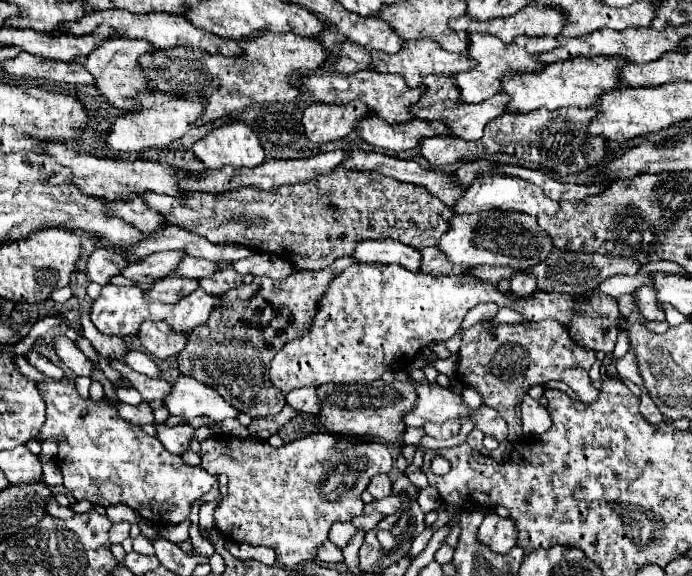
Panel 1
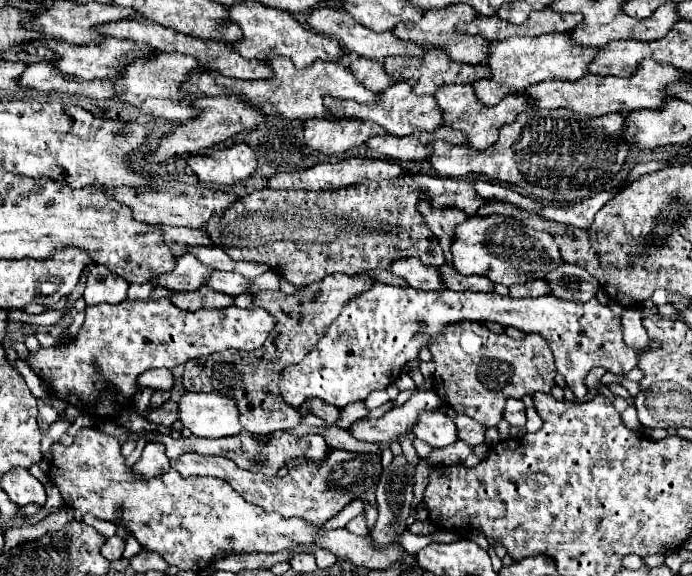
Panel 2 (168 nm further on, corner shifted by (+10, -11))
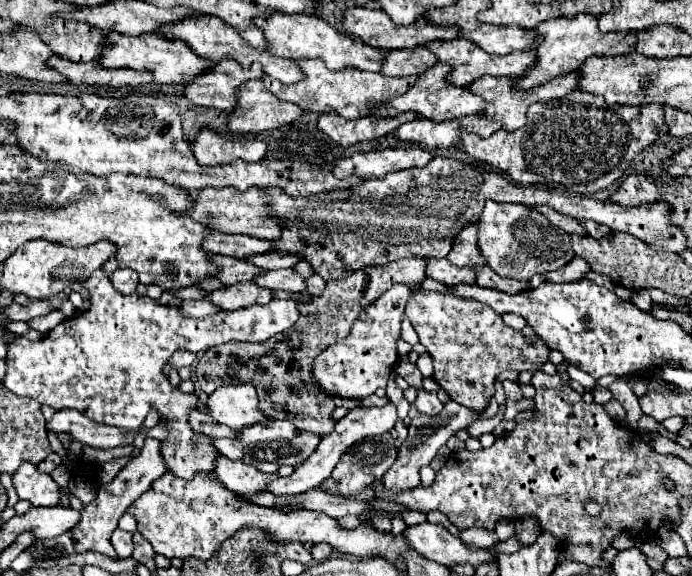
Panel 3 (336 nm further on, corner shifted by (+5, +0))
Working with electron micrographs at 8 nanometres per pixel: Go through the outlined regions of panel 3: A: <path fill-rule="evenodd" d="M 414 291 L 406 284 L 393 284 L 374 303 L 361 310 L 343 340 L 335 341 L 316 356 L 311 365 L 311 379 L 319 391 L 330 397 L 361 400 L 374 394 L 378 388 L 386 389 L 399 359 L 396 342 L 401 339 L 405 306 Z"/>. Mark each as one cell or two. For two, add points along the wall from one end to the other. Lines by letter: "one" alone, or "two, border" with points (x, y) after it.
A: one

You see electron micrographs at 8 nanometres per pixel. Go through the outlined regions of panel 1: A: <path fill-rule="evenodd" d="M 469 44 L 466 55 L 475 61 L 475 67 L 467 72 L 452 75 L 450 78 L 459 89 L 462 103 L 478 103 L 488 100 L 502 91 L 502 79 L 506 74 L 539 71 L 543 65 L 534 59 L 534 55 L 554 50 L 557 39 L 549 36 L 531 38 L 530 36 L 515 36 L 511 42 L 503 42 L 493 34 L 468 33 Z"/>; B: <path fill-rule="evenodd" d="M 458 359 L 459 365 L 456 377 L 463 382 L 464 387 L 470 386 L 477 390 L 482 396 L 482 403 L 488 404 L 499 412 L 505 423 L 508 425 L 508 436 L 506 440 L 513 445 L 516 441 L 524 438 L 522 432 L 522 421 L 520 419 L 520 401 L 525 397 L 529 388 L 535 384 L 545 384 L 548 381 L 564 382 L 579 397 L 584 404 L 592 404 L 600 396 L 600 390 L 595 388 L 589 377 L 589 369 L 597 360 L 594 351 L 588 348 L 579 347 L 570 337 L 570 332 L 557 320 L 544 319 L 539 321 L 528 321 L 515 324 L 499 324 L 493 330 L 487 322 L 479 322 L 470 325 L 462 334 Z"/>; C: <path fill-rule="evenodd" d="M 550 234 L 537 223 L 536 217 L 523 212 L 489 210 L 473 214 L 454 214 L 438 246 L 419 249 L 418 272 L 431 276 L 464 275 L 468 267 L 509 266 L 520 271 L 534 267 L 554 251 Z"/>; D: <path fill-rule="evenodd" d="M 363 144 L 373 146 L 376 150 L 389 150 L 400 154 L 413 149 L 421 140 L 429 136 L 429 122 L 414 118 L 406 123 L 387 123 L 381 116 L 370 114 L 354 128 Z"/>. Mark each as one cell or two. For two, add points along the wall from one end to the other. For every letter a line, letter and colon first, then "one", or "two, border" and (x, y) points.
A: one
B: one
C: two, border (437, 247), (453, 263), (467, 267)
D: one

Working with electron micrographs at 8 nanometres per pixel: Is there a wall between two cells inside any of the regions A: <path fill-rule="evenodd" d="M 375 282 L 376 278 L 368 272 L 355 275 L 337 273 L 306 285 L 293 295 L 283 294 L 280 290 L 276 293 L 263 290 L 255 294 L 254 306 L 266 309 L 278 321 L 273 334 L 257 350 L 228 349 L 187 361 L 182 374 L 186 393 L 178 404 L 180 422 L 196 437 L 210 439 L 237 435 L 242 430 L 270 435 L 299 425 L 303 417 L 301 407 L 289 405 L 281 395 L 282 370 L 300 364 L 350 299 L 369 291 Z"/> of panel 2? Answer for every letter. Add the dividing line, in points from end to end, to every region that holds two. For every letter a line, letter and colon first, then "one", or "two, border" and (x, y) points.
A: two, border (186, 392), (216, 391), (228, 395), (236, 403), (240, 424), (243, 429)

